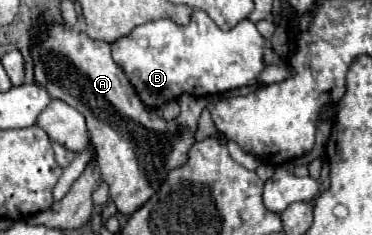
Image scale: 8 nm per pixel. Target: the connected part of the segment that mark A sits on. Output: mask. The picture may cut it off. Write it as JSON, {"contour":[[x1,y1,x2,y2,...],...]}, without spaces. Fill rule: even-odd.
{"contour":[[35,22,31,58,35,82,45,86,51,98,67,102,85,116,97,150,99,172,109,184,111,200,121,214,133,214,155,194,167,172,187,160,187,150,195,142,197,120,207,100,181,96,181,114,175,120,159,118,155,110,143,106,123,70,113,62,111,44,89,38,65,22]]}

